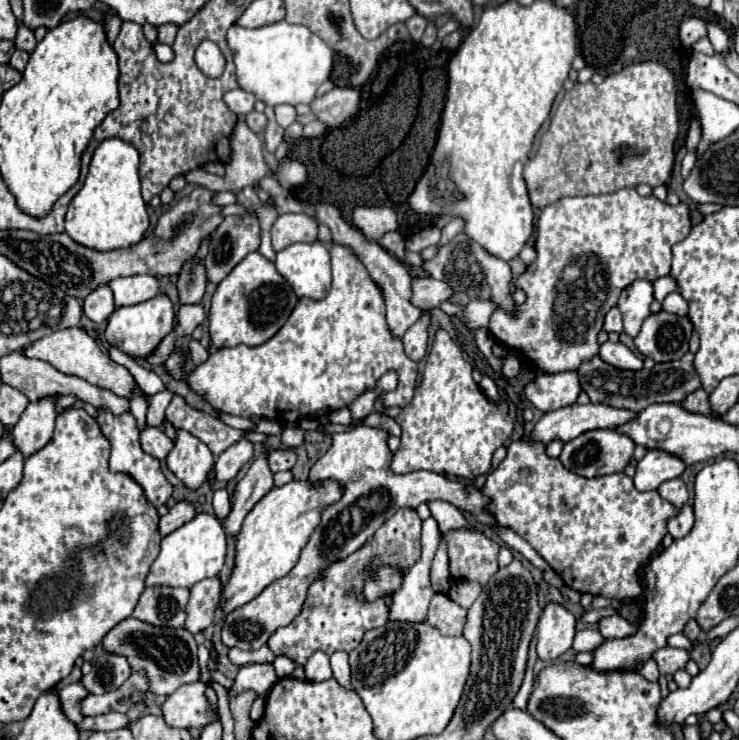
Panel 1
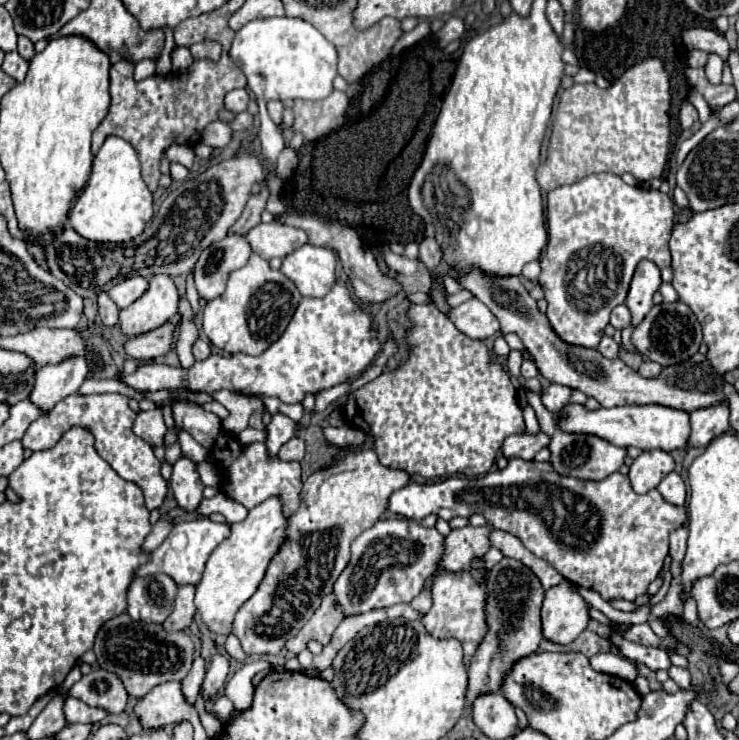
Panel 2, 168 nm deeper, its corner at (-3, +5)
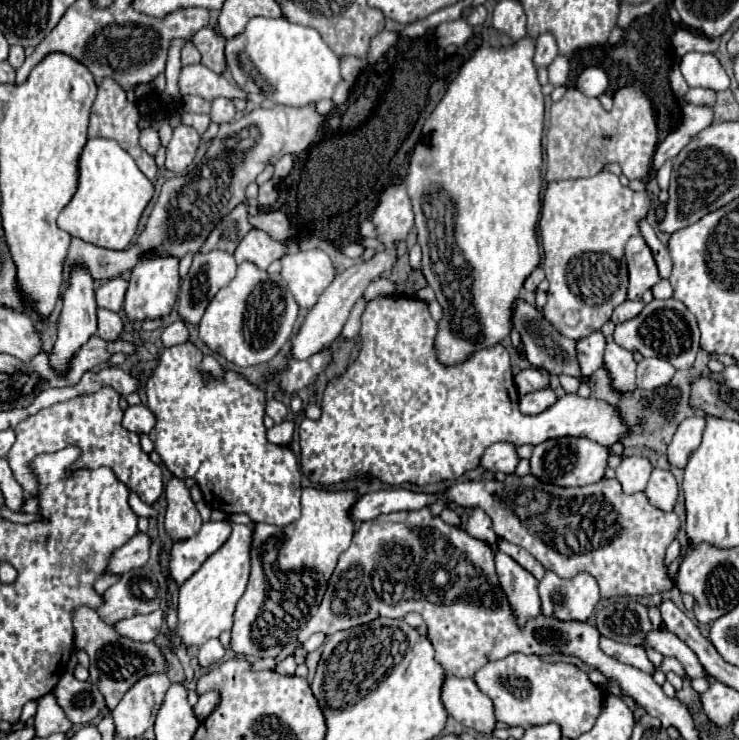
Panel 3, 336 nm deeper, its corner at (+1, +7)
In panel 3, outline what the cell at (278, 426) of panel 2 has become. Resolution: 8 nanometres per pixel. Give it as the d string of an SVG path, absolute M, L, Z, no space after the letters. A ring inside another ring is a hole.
M270 399L268 405L266 405L266 415L274 419L274 423L282 423L288 415L288 407L282 403L282 401L276 401L276 399Z

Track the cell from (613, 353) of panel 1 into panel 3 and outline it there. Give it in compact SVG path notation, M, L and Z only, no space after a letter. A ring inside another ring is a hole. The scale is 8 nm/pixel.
M600 331L590 333L590 337L584 337L582 341L576 341L576 351L578 351L578 363L580 363L580 373L582 377L594 375L594 371L602 365L602 355L604 355L604 335Z

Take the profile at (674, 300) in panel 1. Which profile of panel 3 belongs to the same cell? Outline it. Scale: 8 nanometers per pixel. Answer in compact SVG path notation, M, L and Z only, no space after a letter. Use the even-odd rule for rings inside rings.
M666 279L658 281L658 283L652 287L652 295L654 295L654 299L668 299L668 297L672 297L670 281L666 281Z

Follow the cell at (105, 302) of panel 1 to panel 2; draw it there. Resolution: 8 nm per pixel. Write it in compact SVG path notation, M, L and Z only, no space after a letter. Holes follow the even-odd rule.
M102 293L98 295L98 315L102 319L104 325L116 325L118 323L118 313L120 309L116 307L116 303L108 297L108 293Z

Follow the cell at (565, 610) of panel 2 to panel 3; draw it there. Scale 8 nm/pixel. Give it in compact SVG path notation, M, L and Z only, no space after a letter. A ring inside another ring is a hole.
M546 571L540 581L542 613L562 621L586 621L600 599L598 583L590 573L578 573L572 579L562 579Z

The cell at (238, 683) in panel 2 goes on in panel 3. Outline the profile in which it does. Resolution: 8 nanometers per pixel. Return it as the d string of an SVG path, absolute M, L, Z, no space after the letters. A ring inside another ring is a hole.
M210 691L210 693L200 695L198 703L192 707L194 717L196 717L198 721L204 721L204 719L214 711L214 707L218 705L218 699L220 699L220 695L218 695L216 691Z

